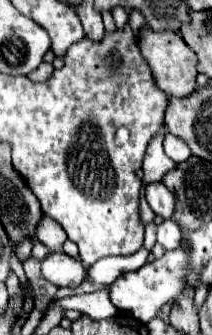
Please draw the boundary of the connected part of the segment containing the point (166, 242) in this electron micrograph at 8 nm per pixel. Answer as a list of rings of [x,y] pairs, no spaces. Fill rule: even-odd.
[[[165,220],[163,224],[157,226],[157,242],[165,248],[165,250],[173,250],[179,246],[181,242],[181,230],[179,224],[175,220]]]

